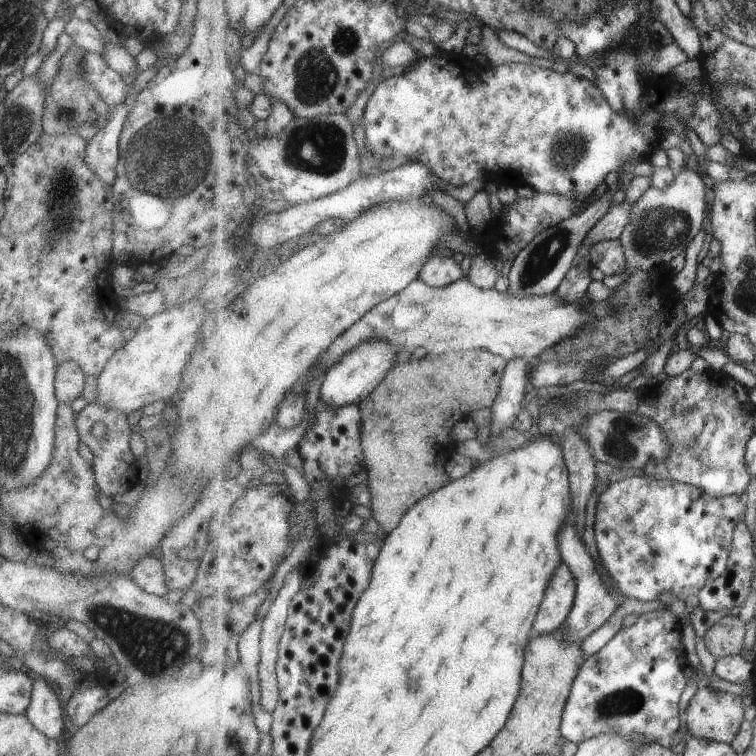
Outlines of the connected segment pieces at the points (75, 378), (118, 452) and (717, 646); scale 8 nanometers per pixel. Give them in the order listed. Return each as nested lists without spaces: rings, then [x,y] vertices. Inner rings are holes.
[[[63,362],[56,366],[54,396],[57,402],[71,406],[72,401],[82,394],[85,376],[75,362]]]
[[[88,403],[75,413],[73,418],[75,418],[75,430],[77,430],[79,441],[83,442],[93,455],[89,464],[94,475],[94,484],[101,492],[100,495],[114,498],[115,495],[122,495],[133,486],[140,484],[137,482],[139,478],[137,478],[135,457],[129,446],[129,435],[132,432],[125,413],[115,410],[115,408],[101,406],[101,404]],[[95,422],[101,422],[105,426],[105,434],[99,438],[91,435],[91,426]]]
[[[726,615],[705,633],[704,645],[715,660],[741,654],[746,644],[746,624],[738,616]]]

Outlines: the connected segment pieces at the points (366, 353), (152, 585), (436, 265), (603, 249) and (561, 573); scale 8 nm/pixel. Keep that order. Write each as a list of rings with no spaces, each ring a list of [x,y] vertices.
[[[369,340],[359,344],[359,348],[351,350],[347,356],[335,364],[326,372],[323,385],[321,386],[321,397],[327,406],[331,408],[343,408],[347,404],[360,404],[371,396],[371,394],[383,383],[386,375],[392,370],[393,364],[397,358],[395,346],[391,346],[385,340]]]
[[[151,554],[141,558],[129,572],[130,580],[143,592],[161,597],[169,588],[165,584],[165,574],[159,559]]]
[[[435,255],[425,266],[419,279],[425,282],[428,286],[445,288],[455,284],[461,278],[468,278],[468,273],[463,271],[463,268],[452,257]]]
[[[620,239],[603,240],[593,244],[588,261],[606,276],[626,273],[628,268],[624,247]]]
[[[566,563],[561,564],[561,568],[551,578],[551,584],[547,586],[538,620],[535,620],[533,638],[557,632],[563,627],[574,608],[576,589],[577,581],[571,568]]]

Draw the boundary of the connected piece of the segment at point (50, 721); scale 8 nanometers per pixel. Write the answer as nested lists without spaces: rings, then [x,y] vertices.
[[[40,677],[32,680],[31,700],[23,715],[33,728],[51,740],[67,726],[63,723],[63,712],[55,692]]]

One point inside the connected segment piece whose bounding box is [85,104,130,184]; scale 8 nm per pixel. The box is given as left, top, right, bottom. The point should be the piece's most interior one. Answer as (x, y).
(102, 150)

